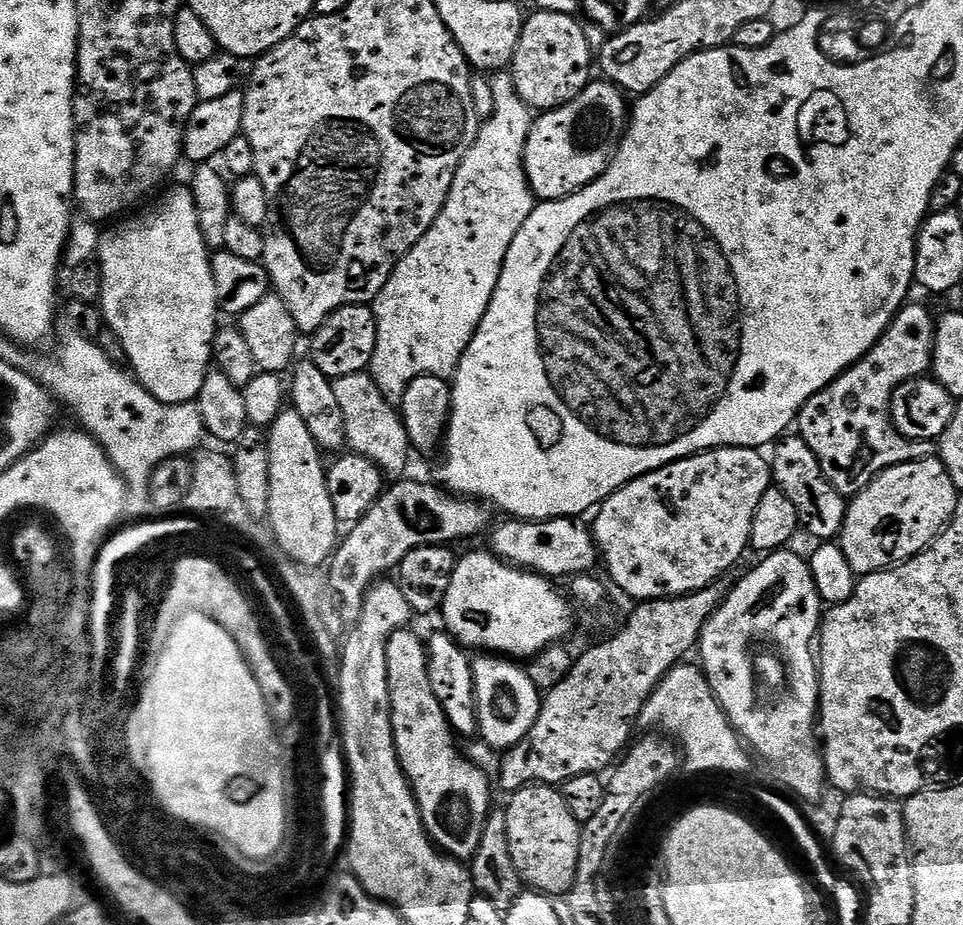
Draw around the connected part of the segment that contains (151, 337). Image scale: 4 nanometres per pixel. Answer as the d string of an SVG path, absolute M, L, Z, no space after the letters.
M184 186L184 188L172 188L168 193L165 194L164 197L161 198L160 201L157 202L153 208L148 208L145 210L141 216L136 216L133 220L128 220L125 224L117 223L115 226L117 228L112 228L103 233L100 238L100 250L98 253L98 263L100 265L100 269L102 270L102 294L100 295L98 301L98 308L102 313L103 323L107 325L107 327L111 328L111 330L118 336L121 340L122 347L125 348L125 352L128 355L127 363L129 365L132 364L131 371L134 373L137 380L140 381L141 384L144 385L144 388L152 395L154 398L158 398L162 402L166 402L167 404L190 404L193 403L199 397L200 391L202 390L202 382L206 378L206 374L210 371L210 365L213 363L212 359L212 343L214 342L214 338L216 337L216 329L218 327L218 321L216 321L216 316L218 317L218 309L216 307L216 291L214 290L214 274L212 273L212 257L210 255L210 249L207 244L204 243L204 235L202 234L202 230L200 229L200 223L198 222L198 214L196 213L196 207L194 206L194 198L192 197L192 189L191 187Z

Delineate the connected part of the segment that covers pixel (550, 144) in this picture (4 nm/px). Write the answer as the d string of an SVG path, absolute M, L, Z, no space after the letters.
M590 82L570 102L537 115L526 142L524 169L532 195L537 201L561 200L607 170L616 157L616 148L630 119L630 104L625 93L611 82Z

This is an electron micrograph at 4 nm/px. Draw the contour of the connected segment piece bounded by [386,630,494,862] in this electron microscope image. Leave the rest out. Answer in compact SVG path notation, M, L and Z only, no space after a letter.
M408 630L393 632L386 646L386 674L396 753L432 843L444 855L468 862L478 850L478 842L482 842L482 830L486 830L488 813L494 808L492 788L488 785L487 774L456 749L457 737L430 686L425 641L404 631Z

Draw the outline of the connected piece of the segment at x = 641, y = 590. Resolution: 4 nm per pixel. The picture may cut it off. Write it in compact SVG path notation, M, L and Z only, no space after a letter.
M714 448L707 452L697 452L695 456L685 456L683 460L673 460L671 464L662 466L658 470L648 472L636 480L622 486L614 494L610 494L604 503L595 509L596 521L591 521L592 536L596 539L599 559L608 567L607 579L617 584L628 596L633 596L633 601L668 600L672 596L685 596L691 592L697 592L717 583L736 563L740 555L749 551L750 526L754 526L754 510L758 510L758 501L762 494L773 487L772 470L769 461L763 451L754 448Z

